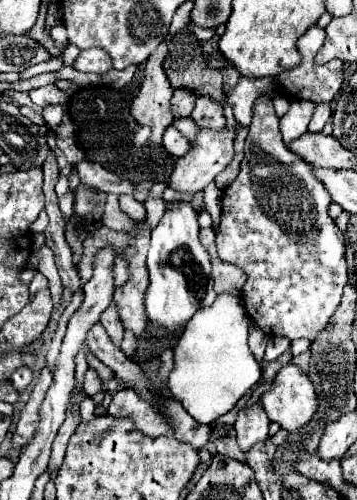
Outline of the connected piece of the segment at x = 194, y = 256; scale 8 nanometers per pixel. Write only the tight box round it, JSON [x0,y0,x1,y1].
[145,203,217,335]

